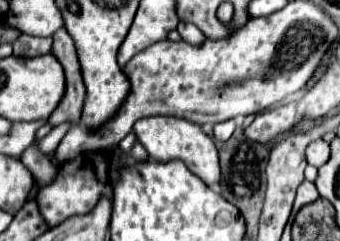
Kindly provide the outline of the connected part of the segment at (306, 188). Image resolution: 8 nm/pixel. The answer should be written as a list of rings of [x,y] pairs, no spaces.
[[[304,180],[298,188],[298,194],[296,194],[296,202],[294,202],[294,210],[292,210],[292,218],[298,214],[298,210],[304,206],[304,204],[310,204],[310,202],[316,202],[320,198],[316,186],[308,180]]]

